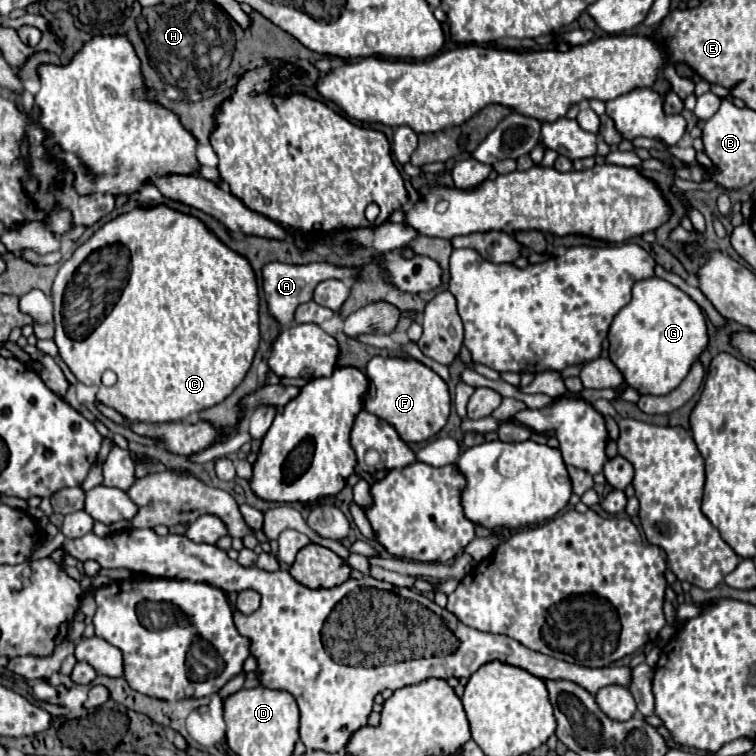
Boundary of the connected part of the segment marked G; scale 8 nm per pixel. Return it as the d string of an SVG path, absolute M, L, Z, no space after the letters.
M652 276L634 284L630 304L616 314L610 326L608 342L608 356L622 372L626 386L638 394L664 396L688 376L692 364L708 348L708 328L700 306L686 292Z

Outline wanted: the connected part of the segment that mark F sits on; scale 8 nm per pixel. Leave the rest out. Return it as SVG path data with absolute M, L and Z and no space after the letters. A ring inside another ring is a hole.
M374 356L366 366L366 376L370 390L364 398L364 410L392 424L404 442L428 440L444 428L450 414L450 392L432 368L414 358Z

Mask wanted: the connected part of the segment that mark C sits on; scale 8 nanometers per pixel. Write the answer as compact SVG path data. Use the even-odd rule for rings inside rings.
M158 204L152 208L134 208L126 214L116 216L114 220L106 222L104 226L100 226L84 244L78 246L78 250L72 254L72 258L68 262L64 262L62 268L58 270L58 276L52 286L52 296L58 296L58 294L62 294L62 304L60 304L60 308L56 308L56 316L54 316L54 320L56 320L54 340L58 344L62 360L68 364L68 368L74 372L74 376L82 384L98 388L96 398L102 404L118 410L128 420L136 420L136 422L184 420L204 408L210 408L210 406L222 402L244 380L260 342L260 302L256 276L254 276L250 262L242 254L230 250L202 220L198 220L192 214L178 212L176 208L170 208L166 204ZM104 370L114 370L118 374L118 382L112 388L104 386L100 380Z

